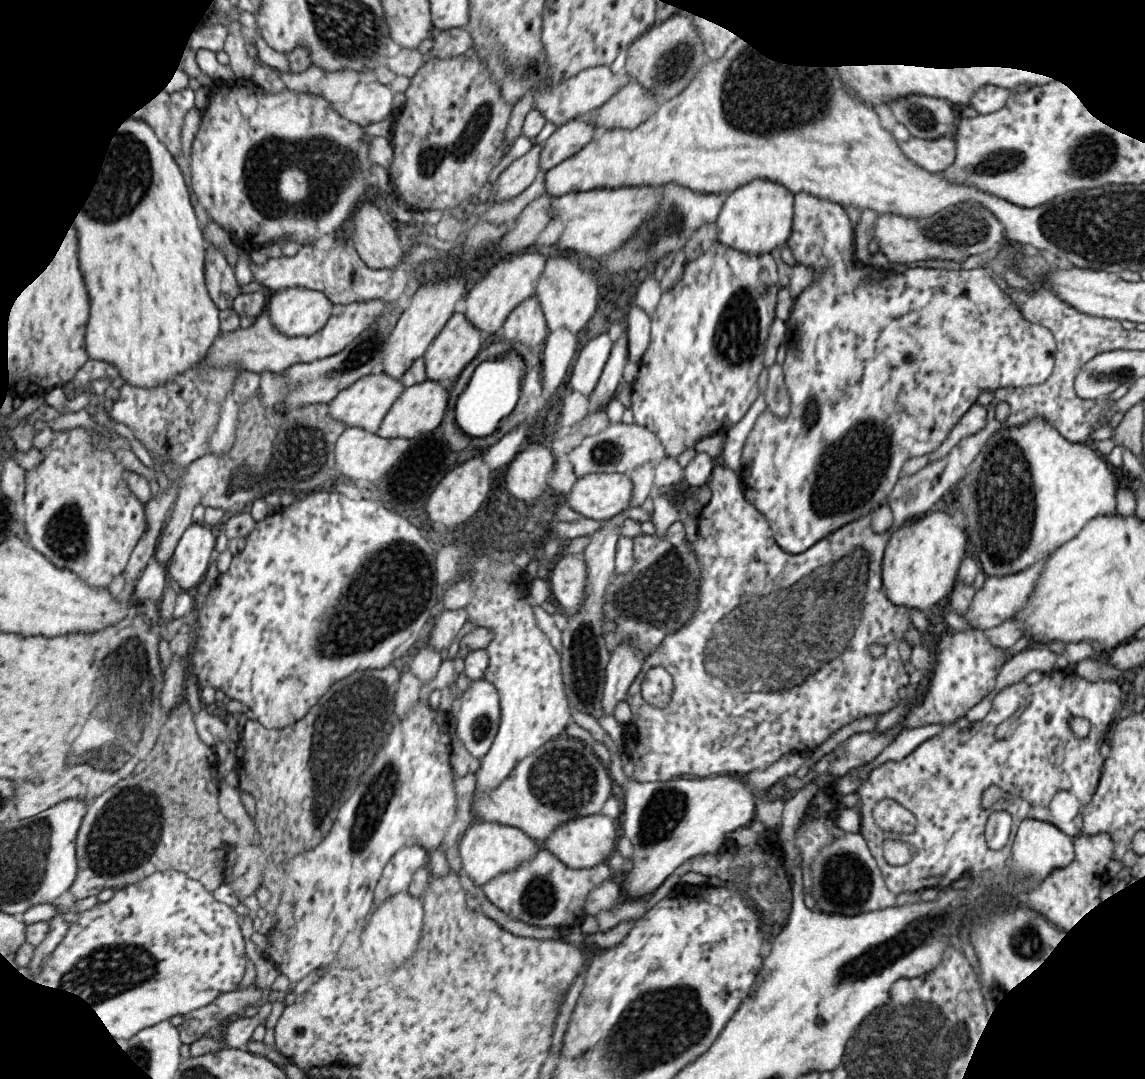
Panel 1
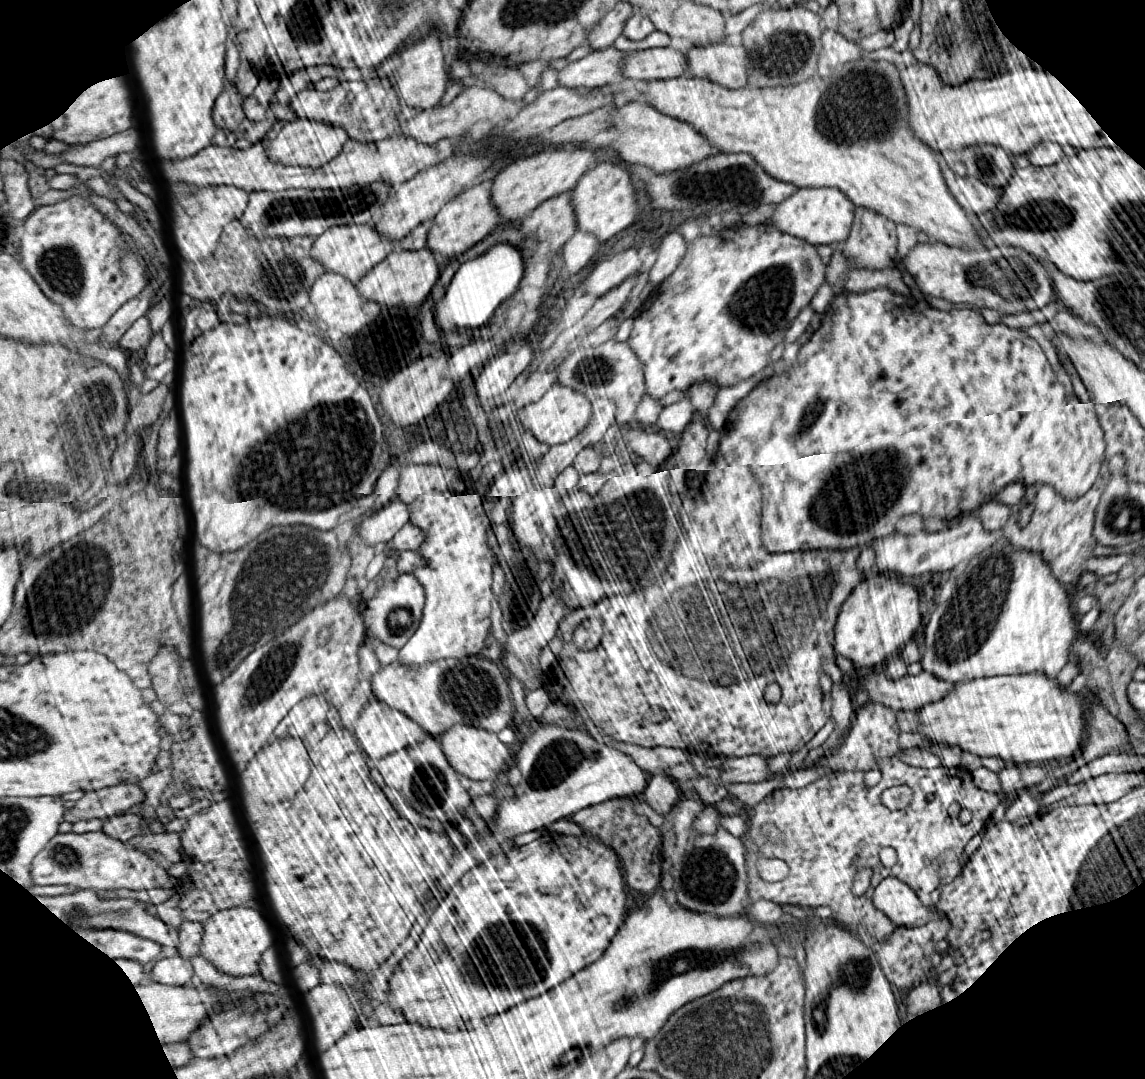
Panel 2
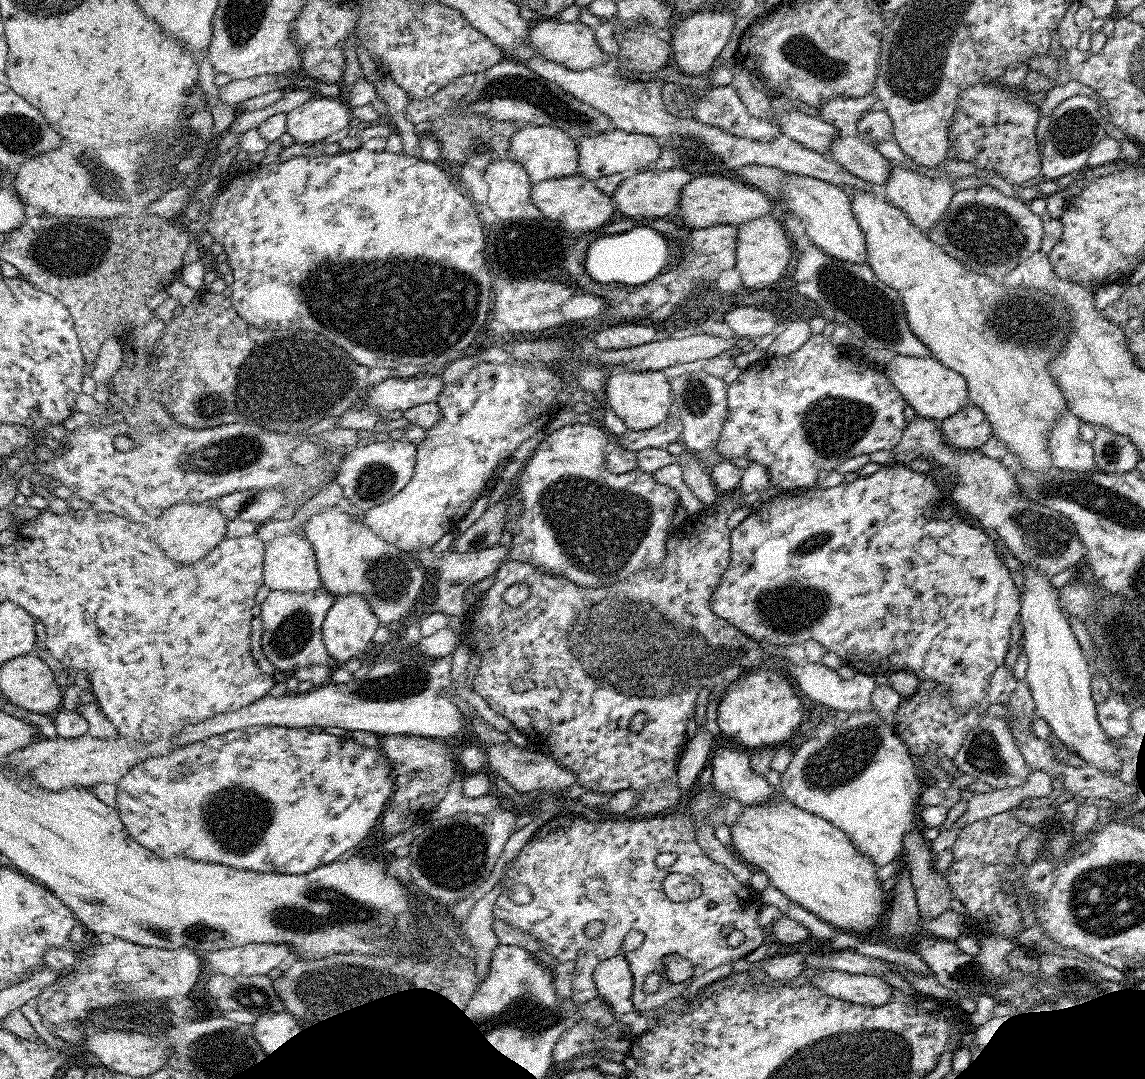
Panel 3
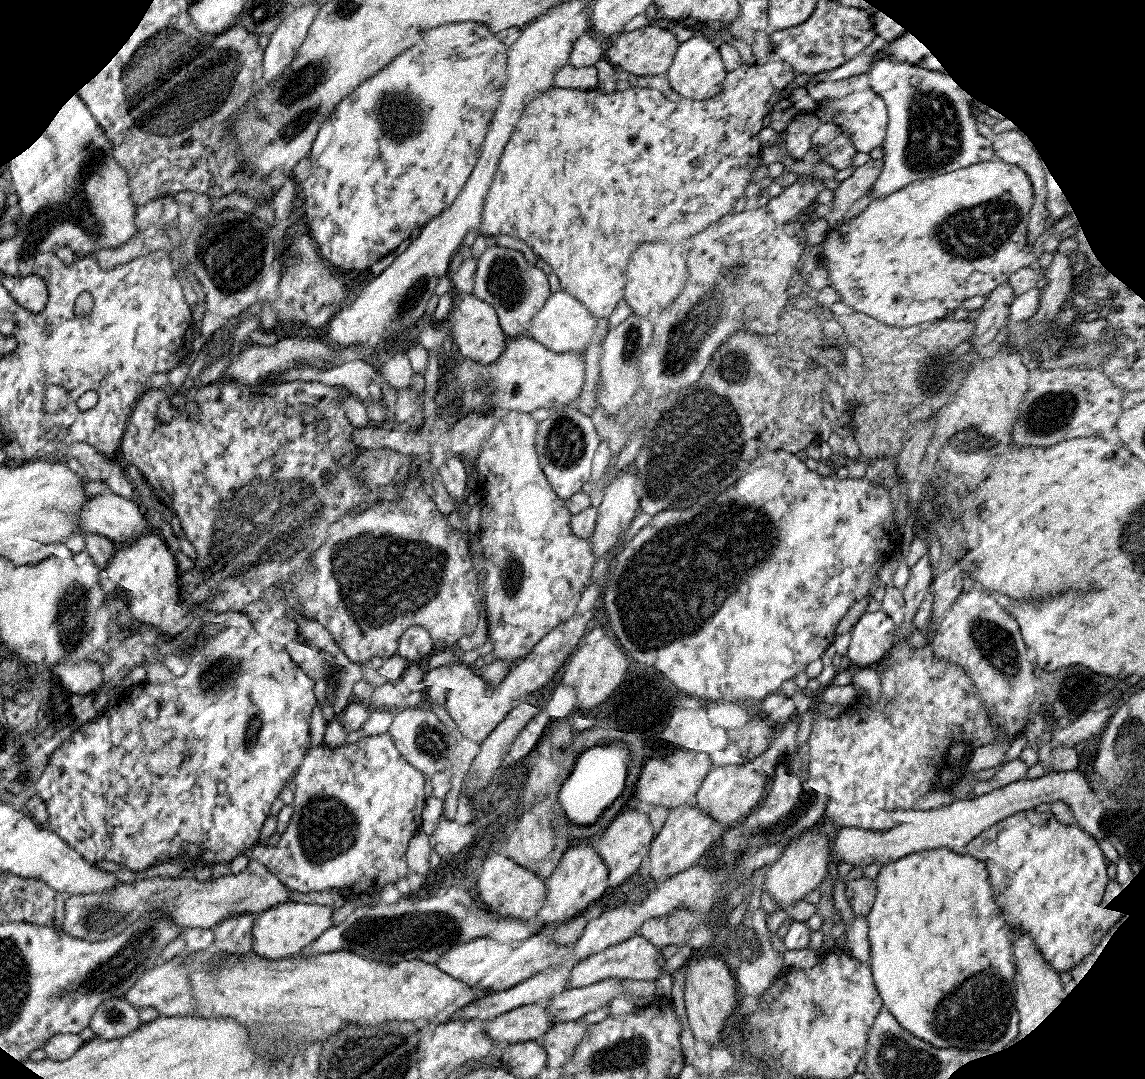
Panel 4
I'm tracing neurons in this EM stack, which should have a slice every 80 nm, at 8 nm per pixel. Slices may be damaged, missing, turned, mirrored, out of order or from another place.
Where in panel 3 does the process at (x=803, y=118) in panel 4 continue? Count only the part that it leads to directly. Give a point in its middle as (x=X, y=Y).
(x=1, y=497)

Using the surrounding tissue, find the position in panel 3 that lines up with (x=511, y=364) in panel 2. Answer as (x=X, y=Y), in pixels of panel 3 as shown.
(x=633, y=335)

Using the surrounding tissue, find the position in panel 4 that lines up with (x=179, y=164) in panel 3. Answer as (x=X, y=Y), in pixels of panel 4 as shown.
(x=930, y=508)

